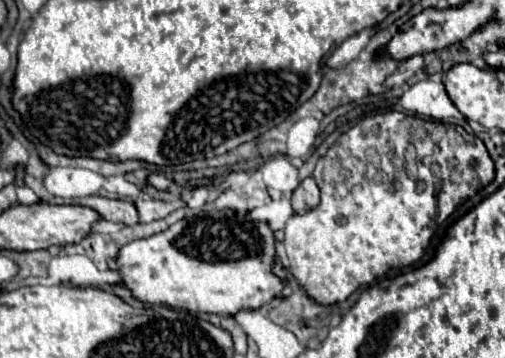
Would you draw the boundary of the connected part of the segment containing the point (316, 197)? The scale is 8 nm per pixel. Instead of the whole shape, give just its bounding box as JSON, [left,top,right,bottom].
[292,177,320,213]

